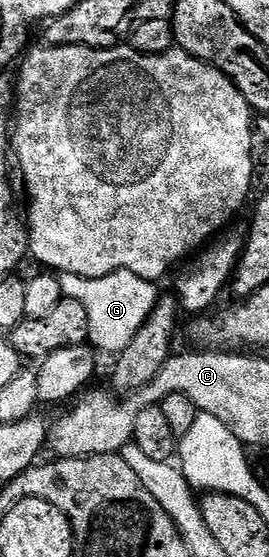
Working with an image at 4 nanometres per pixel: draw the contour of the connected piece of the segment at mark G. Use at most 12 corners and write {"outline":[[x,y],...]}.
{"outline":[[132,272],[64,275],[94,345],[122,354],[161,299]]}

